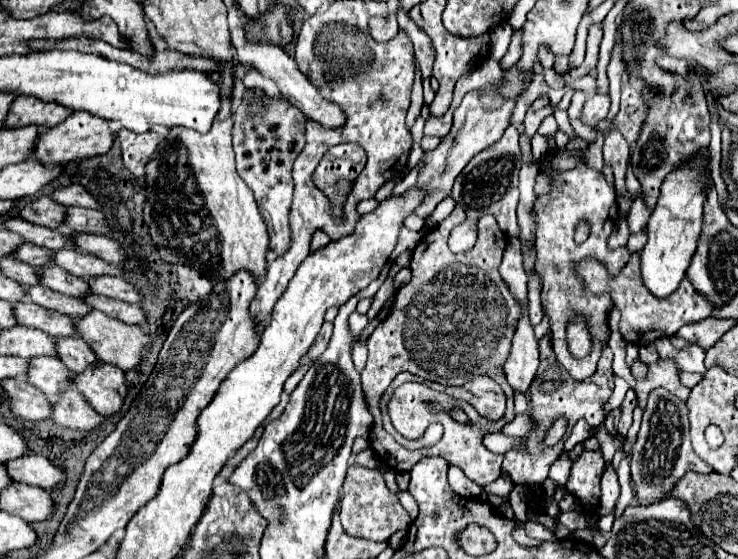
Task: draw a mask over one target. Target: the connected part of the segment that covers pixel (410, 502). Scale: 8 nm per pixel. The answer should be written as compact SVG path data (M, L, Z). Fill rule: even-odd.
M409 492L407 494L397 494L397 498L403 504L403 508L409 512L409 516L415 520L417 518L417 502L415 502L415 498Z

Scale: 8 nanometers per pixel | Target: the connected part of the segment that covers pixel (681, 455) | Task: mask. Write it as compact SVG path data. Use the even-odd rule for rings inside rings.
M655 388L647 396L647 408L643 412L641 430L631 454L631 476L635 482L635 492L639 504L653 504L663 500L665 492L685 474L685 472L709 474L711 468L693 452L689 438L689 420L687 406L677 396L669 394L663 388Z

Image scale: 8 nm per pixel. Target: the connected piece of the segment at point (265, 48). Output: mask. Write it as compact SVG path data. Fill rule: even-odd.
M233 28L231 30L231 40L233 40L233 46L237 50L237 62L241 64L249 64L253 66L259 74L263 74L265 78L271 78L277 88L281 90L281 94L291 100L291 104L295 104L299 110L303 110L307 114L307 118L313 118L317 122L321 122L325 128L339 128L343 122L345 122L345 114L339 106L323 100L323 96L315 90L315 86L307 80L305 74L299 72L295 60L281 48L281 46L275 46L275 44L265 44L265 42L251 42L243 28Z

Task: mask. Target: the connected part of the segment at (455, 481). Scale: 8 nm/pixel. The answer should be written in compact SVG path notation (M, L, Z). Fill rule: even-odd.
M449 466L447 478L449 478L451 488L453 488L459 496L463 496L463 498L473 498L473 496L479 496L479 494L481 494L481 486L477 486L473 480L469 480L461 468Z

